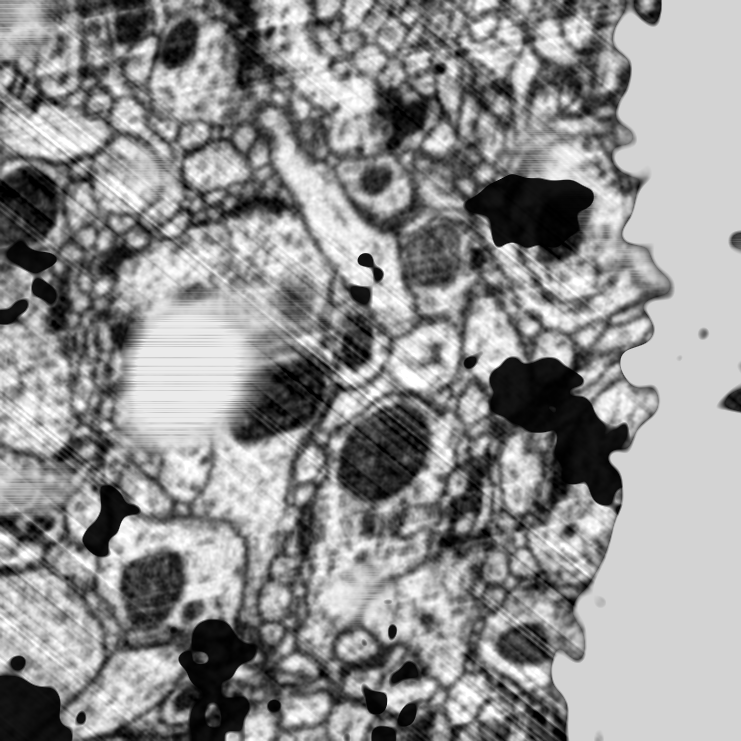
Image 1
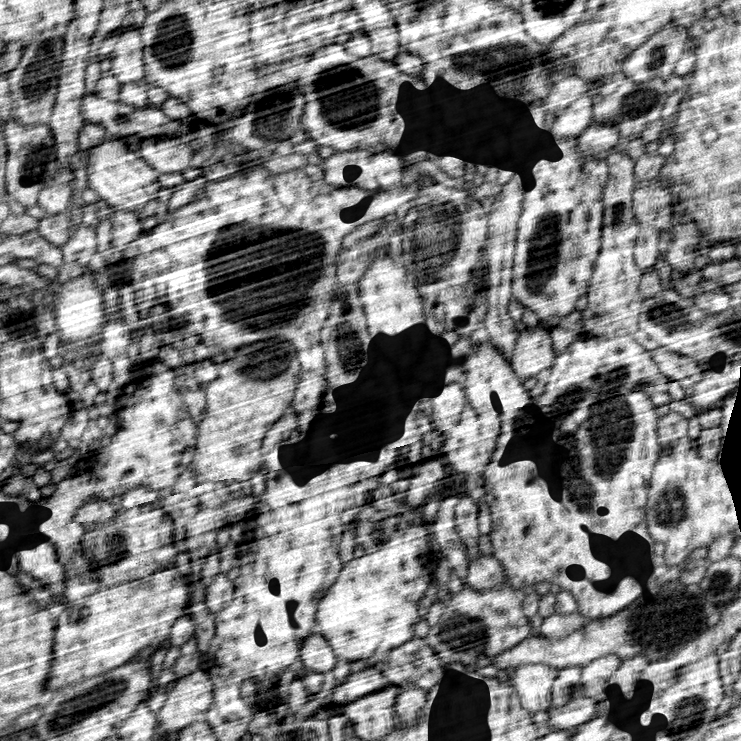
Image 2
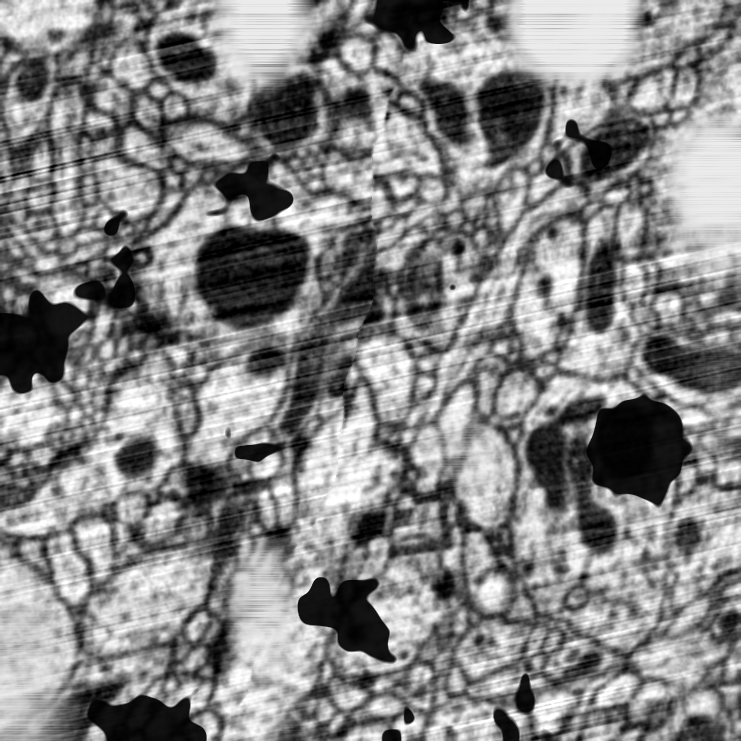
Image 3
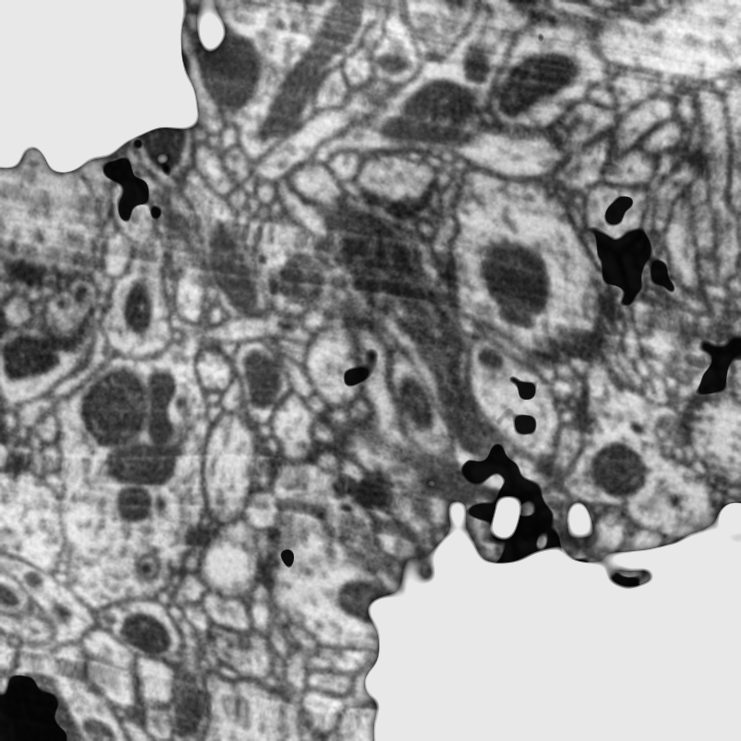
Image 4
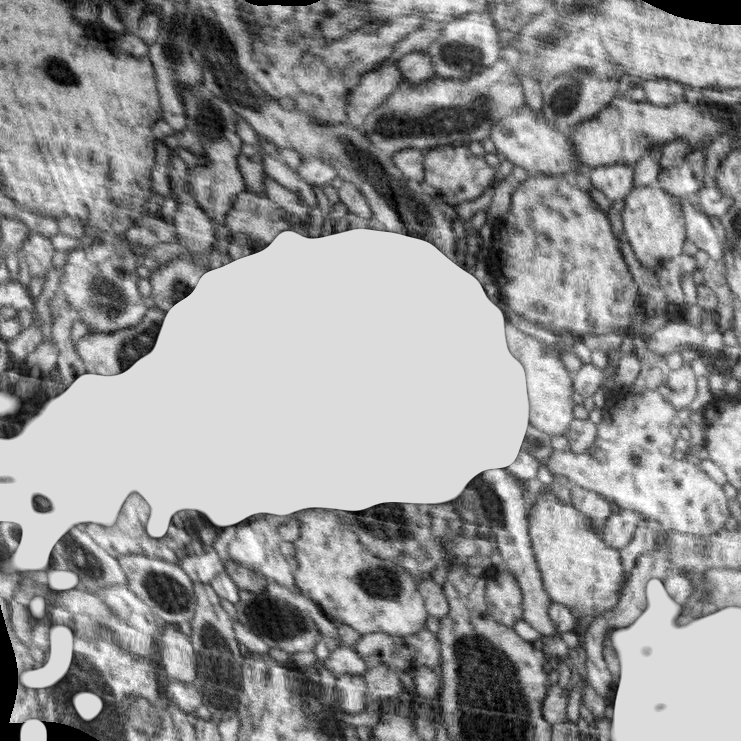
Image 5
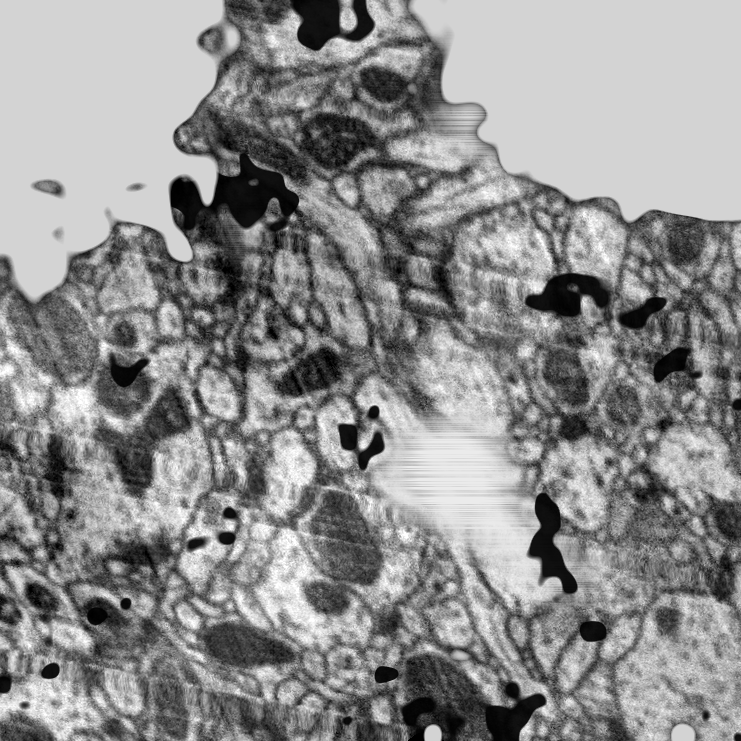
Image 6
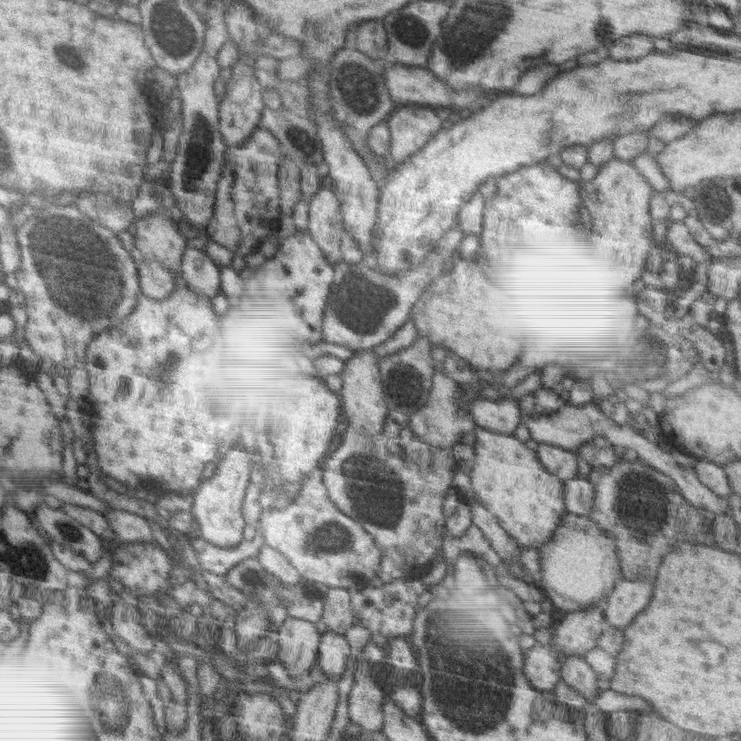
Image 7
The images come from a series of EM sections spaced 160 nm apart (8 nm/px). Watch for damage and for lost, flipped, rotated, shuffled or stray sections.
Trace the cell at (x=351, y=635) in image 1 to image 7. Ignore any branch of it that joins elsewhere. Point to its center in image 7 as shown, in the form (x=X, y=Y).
(x=315, y=713)

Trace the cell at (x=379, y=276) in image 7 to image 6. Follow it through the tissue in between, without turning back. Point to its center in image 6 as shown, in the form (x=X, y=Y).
(x=274, y=391)

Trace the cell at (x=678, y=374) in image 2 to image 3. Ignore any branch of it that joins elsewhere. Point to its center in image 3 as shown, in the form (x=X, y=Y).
(x=692, y=419)

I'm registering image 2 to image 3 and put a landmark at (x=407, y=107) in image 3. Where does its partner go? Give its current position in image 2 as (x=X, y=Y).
(x=415, y=77)

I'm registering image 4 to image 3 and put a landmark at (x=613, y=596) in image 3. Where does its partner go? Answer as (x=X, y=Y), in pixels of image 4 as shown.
(x=118, y=567)

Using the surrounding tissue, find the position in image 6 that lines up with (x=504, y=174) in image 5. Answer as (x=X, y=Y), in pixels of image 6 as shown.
(x=442, y=191)

